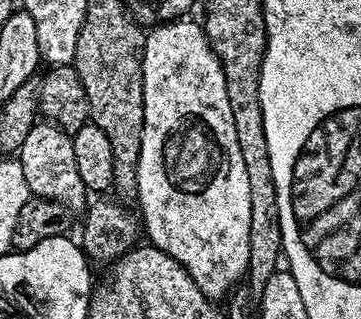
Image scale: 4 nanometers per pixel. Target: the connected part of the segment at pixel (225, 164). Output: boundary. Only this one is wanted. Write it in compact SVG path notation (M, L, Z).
M165 20L157 26L153 31L149 30L145 35L145 55L143 56L143 104L145 105L145 119L143 120L143 136L141 137L141 147L139 148L139 172L137 173L137 197L136 205L141 205L139 209L139 222L143 227L145 234L152 245L158 246L163 252L167 252L167 256L171 256L175 260L179 260L179 264L183 264L183 268L191 276L191 280L195 280L195 284L203 291L208 298L221 300L226 297L235 285L240 283L246 277L249 269L249 253L251 252L251 228L247 224L247 220L251 216L251 183L247 181L247 167L243 165L243 152L239 152L239 136L235 136L235 116L231 116L231 100L227 96L227 80L223 72L223 64L219 60L219 56L211 48L209 38L205 34L204 25L200 21L197 22L181 22L185 20Z

